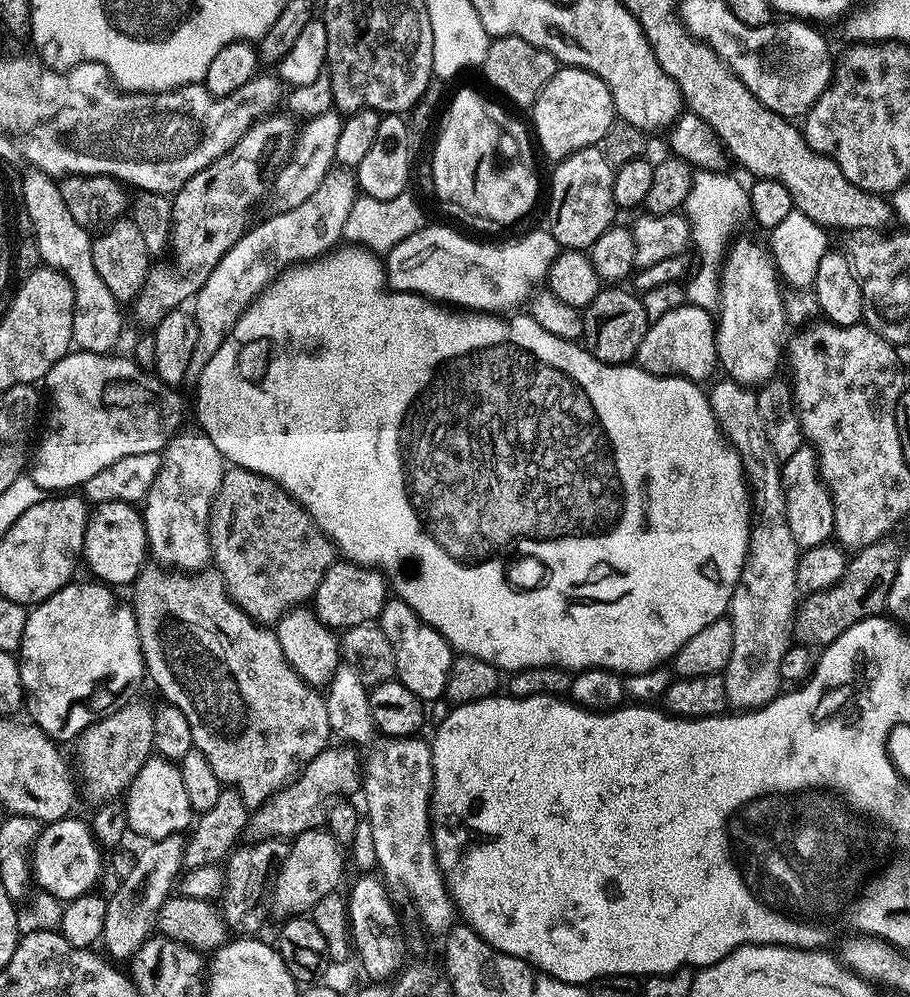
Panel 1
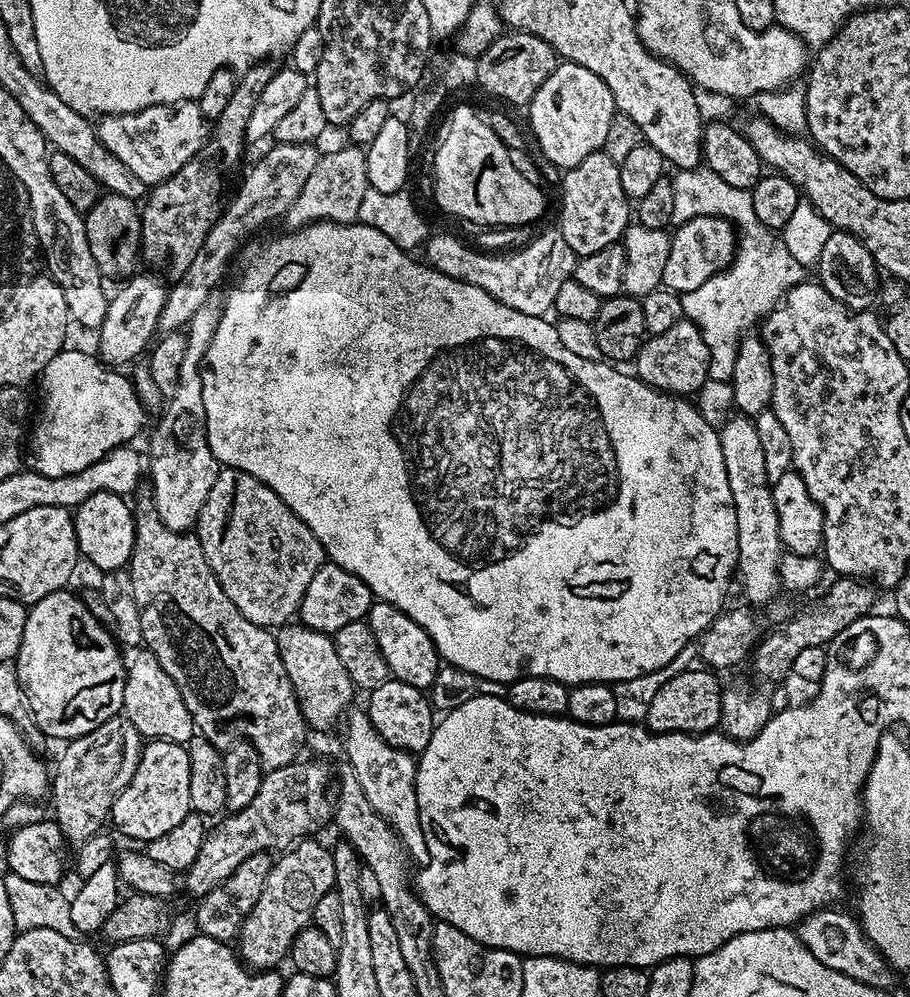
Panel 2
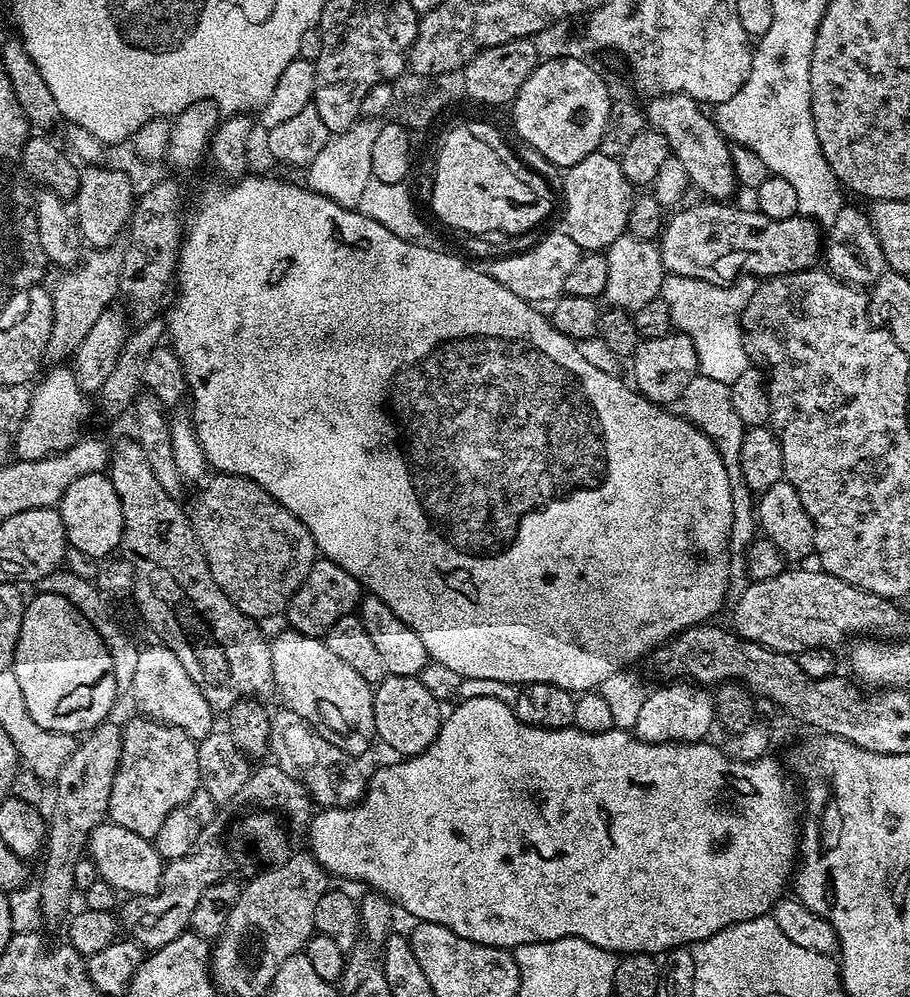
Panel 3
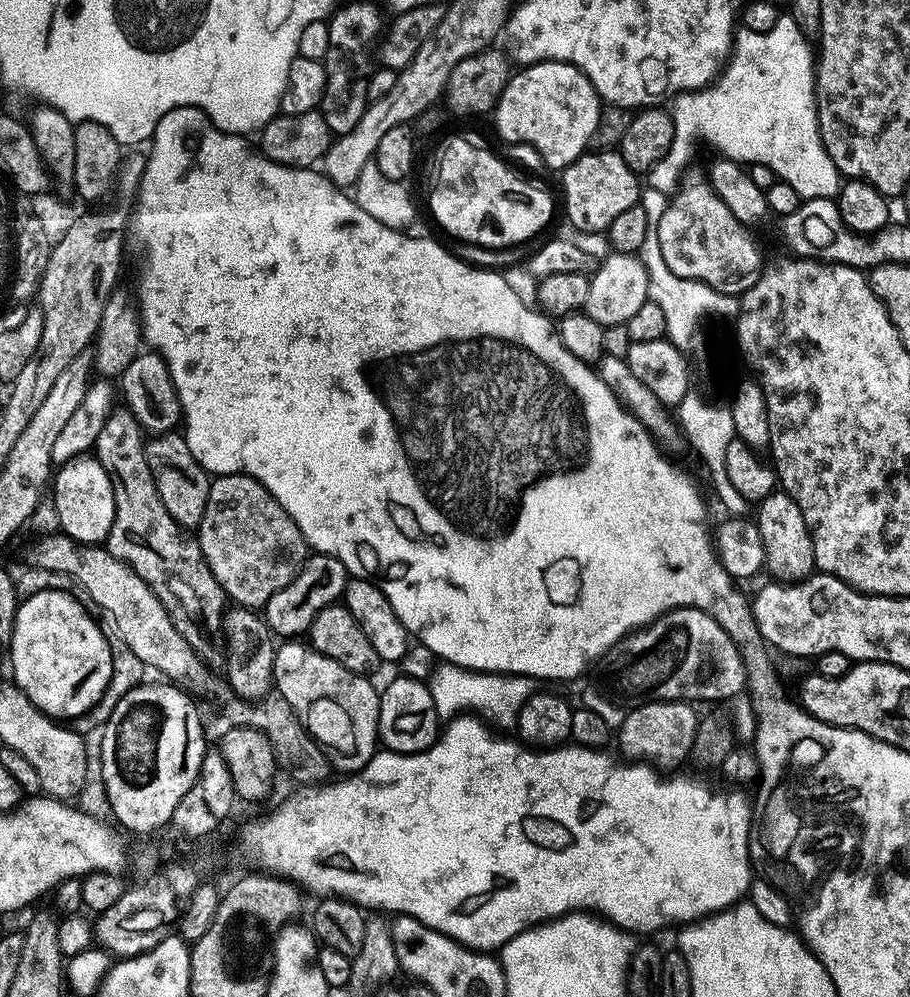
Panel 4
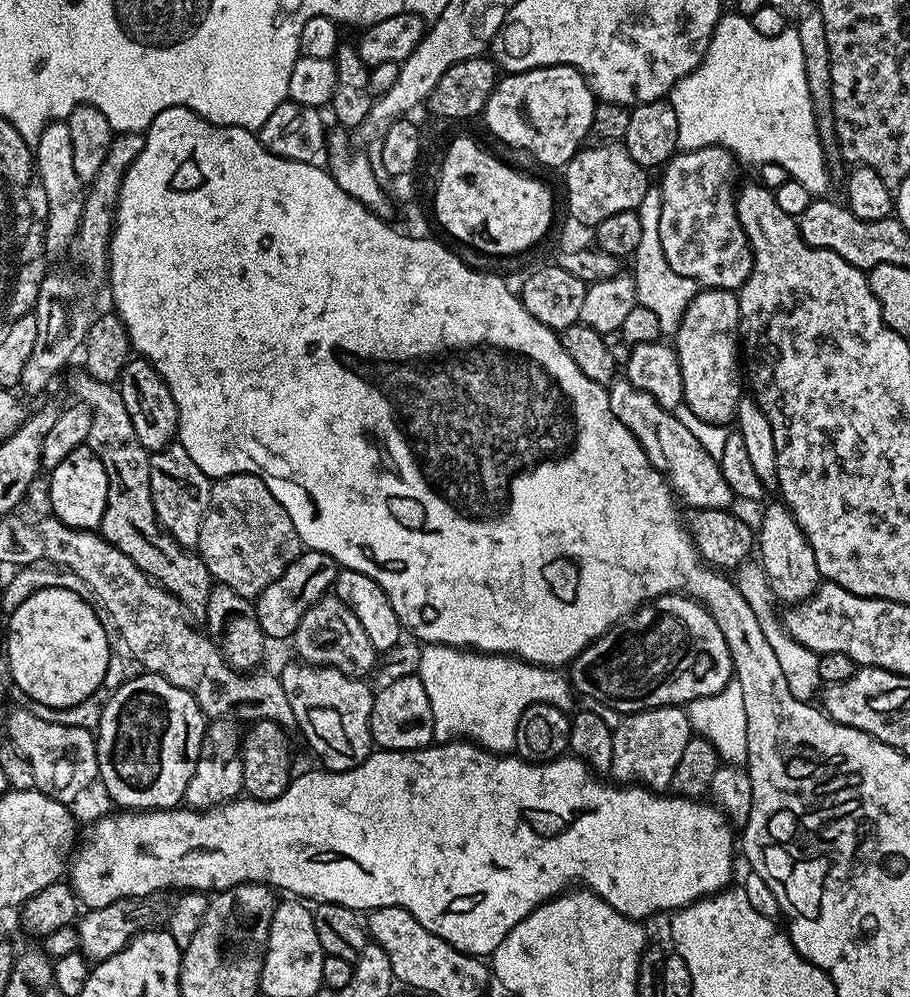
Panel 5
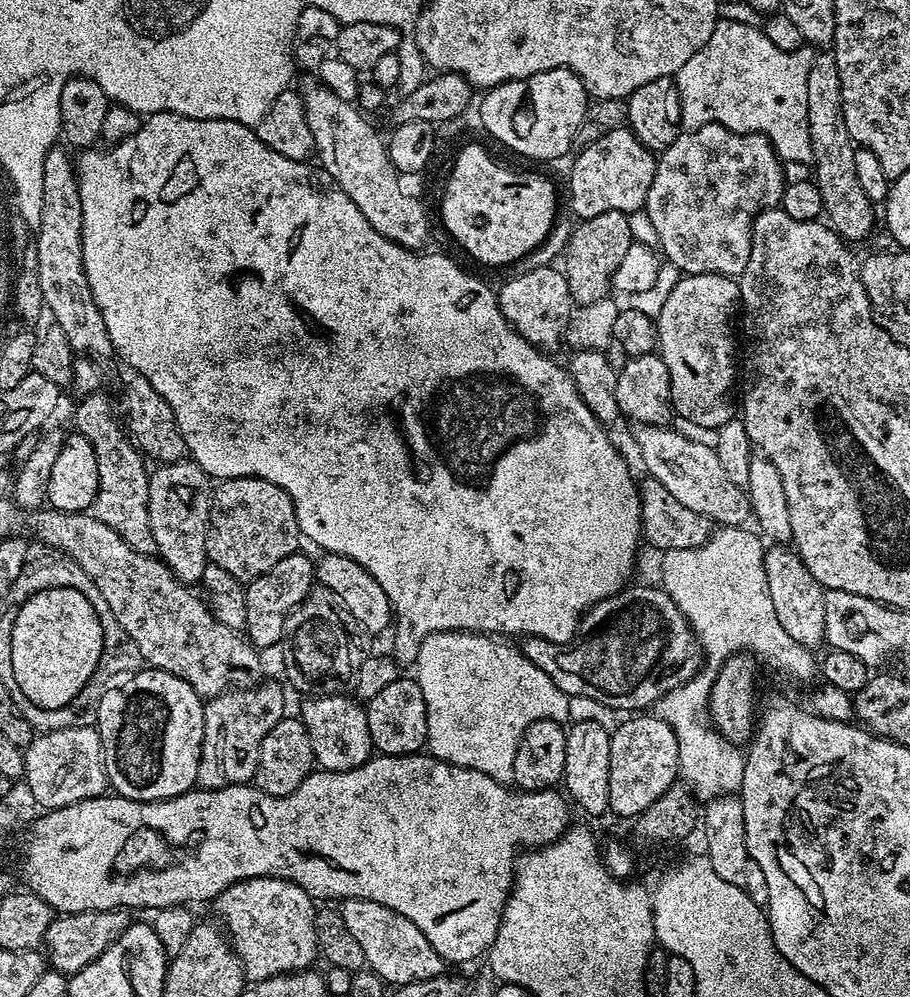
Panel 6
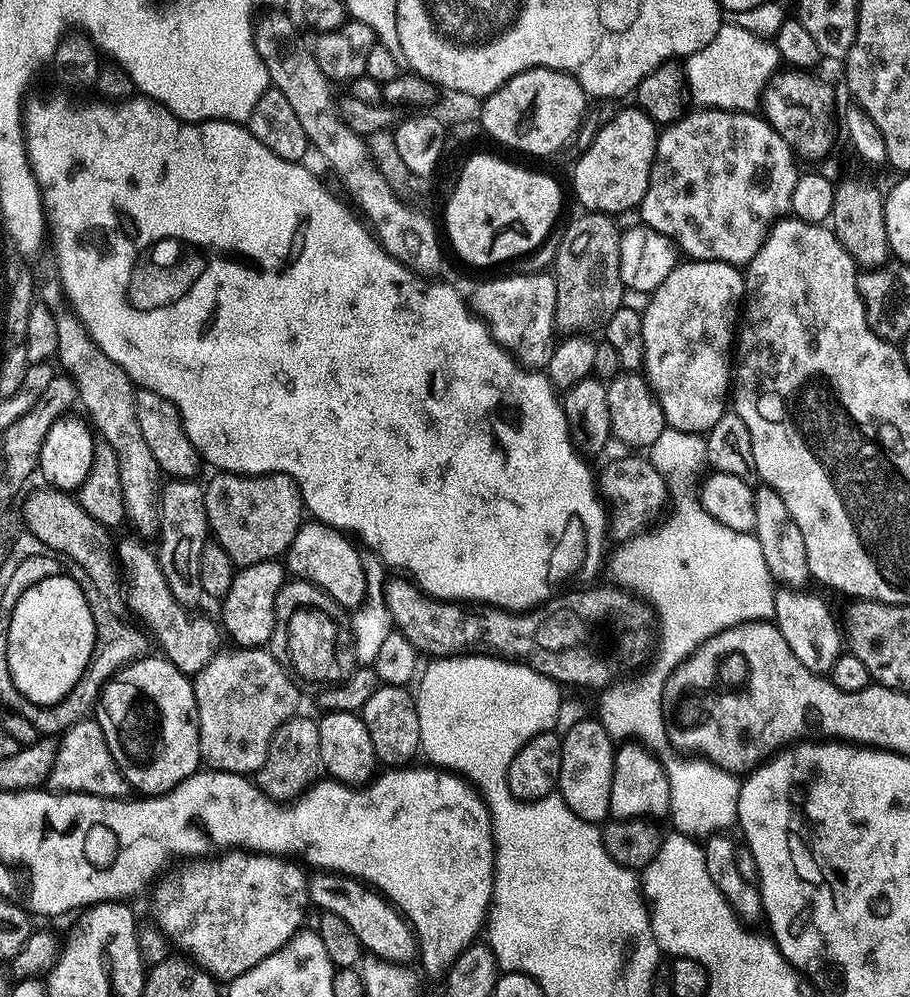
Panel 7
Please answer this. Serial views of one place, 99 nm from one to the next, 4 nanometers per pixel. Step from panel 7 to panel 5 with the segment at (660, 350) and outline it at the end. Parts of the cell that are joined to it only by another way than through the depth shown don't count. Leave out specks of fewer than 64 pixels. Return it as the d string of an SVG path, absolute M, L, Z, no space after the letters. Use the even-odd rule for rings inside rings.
M704 288L697 291L695 298L689 305L686 306L685 313L682 314L680 325L678 326L674 335L674 347L676 350L676 357L682 366L682 386L684 387L684 403L683 407L694 410L694 414L698 414L698 418L702 418L706 422L714 422L715 424L722 424L725 426L731 425L736 418L736 411L738 410L738 402L742 395L740 389L740 368L736 365L736 356L738 360L738 333L740 330L740 298L735 291L726 288Z

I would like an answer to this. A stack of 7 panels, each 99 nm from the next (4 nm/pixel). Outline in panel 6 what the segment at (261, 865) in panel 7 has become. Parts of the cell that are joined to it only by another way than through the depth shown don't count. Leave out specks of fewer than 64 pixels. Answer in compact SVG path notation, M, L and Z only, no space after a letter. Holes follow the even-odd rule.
M281 876L238 880L216 896L214 907L249 981L269 980L274 976L299 972L307 969L312 959L317 959L317 905L305 888L296 885L295 880L283 880Z

